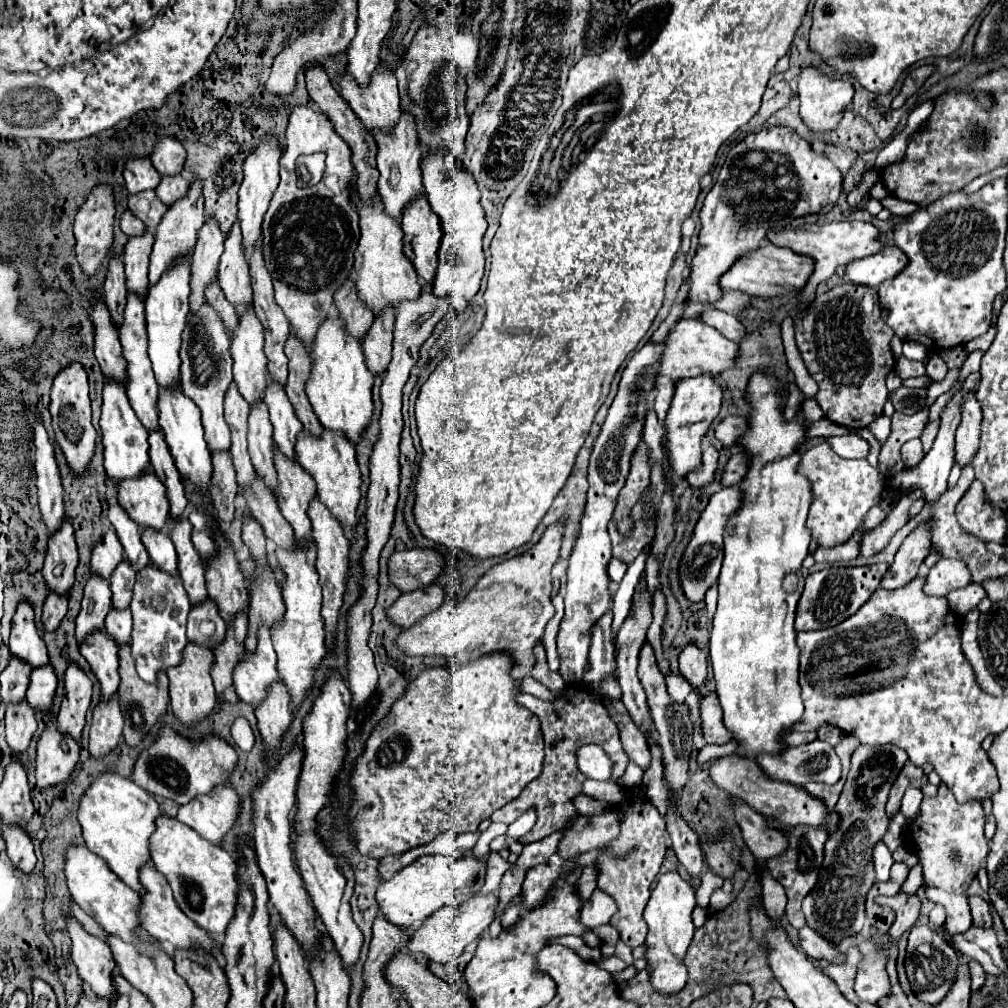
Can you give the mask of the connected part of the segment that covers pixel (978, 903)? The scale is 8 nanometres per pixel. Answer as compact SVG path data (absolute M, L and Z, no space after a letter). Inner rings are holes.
M970 895L968 903L970 903L970 909L972 909L974 925L976 927L992 927L992 917L990 917L990 911L988 911L988 903L978 895Z

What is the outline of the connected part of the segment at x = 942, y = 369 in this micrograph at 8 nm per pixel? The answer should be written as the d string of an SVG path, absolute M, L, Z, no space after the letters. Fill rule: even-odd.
M932 353L930 361L926 363L926 375L932 377L934 381L940 381L946 377L946 373L948 373L948 367L946 367L944 359L940 357L940 353Z

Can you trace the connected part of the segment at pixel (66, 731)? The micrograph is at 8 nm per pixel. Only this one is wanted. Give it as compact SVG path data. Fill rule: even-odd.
M78 665L68 667L64 681L66 681L66 693L64 693L56 723L58 723L60 735L72 737L74 741L80 743L84 717L92 697L92 681L84 675L84 671Z

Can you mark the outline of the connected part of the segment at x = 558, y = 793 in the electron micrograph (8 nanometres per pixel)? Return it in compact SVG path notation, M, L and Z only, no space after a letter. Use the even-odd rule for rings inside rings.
M582 683L576 685L568 685L566 691L562 693L562 697L558 697L554 703L544 703L528 693L520 693L516 697L516 701L520 705L524 705L526 709L530 709L542 723L542 735L544 735L544 765L542 765L542 773L540 777L536 777L536 781L530 781L522 791L520 797L512 799L510 803L506 803L502 809L492 813L492 821L502 821L502 823L512 823L522 811L526 811L528 807L536 807L538 809L538 819L534 829L520 837L522 843L532 843L532 841L540 841L546 835L560 831L566 821L576 813L572 799L582 793L580 785L584 781L584 775L580 775L578 767L576 767L576 749L580 745L586 743L600 743L604 747L604 751L612 757L614 761L614 775L612 779L618 781L628 765L628 757L620 745L620 735L618 735L618 727L616 723L608 717L608 711L600 705L600 701L592 699L592 693L588 689L584 689Z

